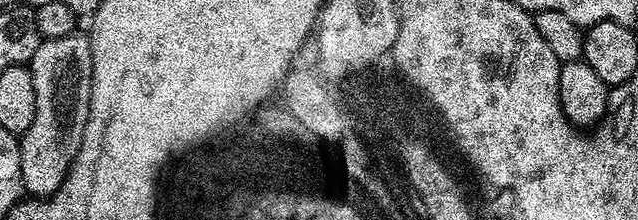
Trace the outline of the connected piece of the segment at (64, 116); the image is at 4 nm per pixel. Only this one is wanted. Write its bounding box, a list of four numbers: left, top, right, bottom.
[19,32,91,198]

